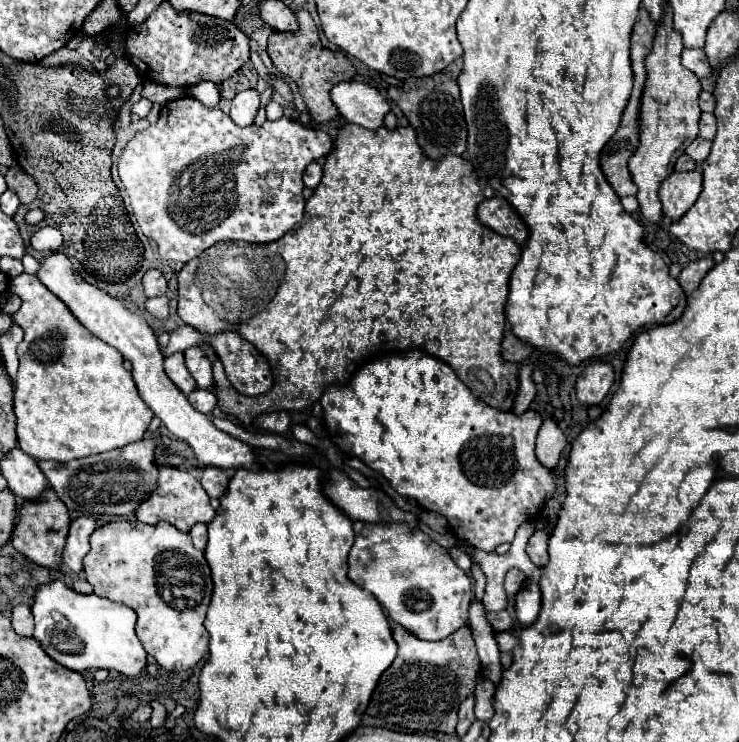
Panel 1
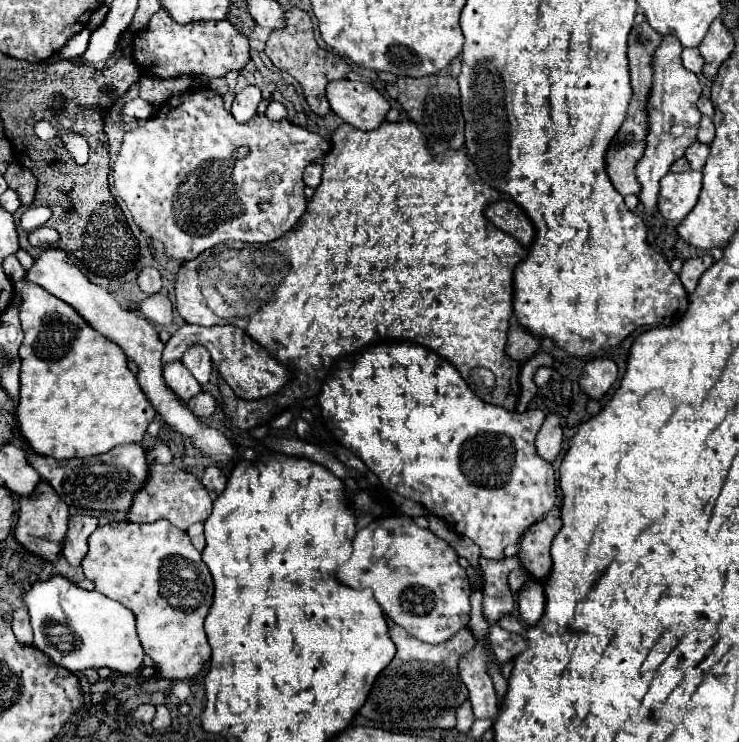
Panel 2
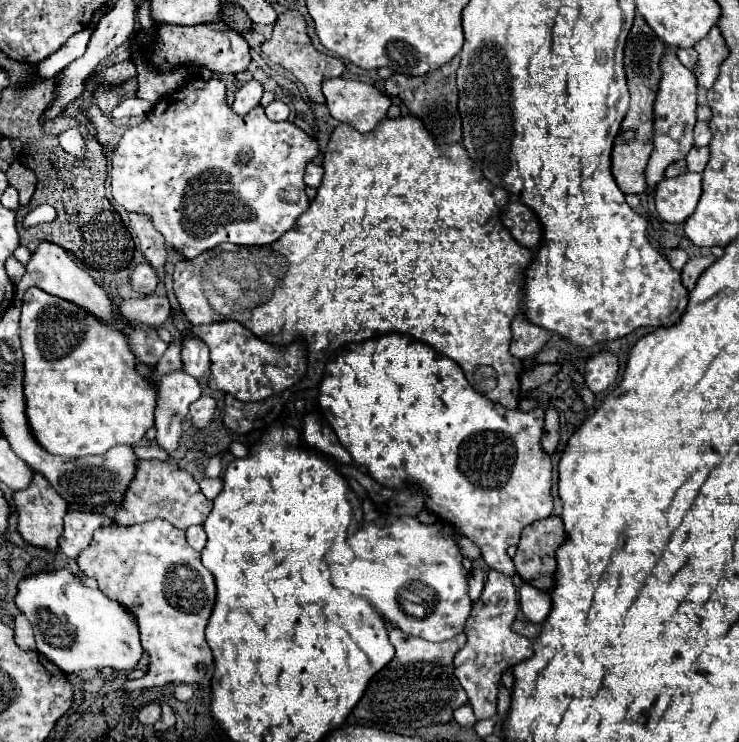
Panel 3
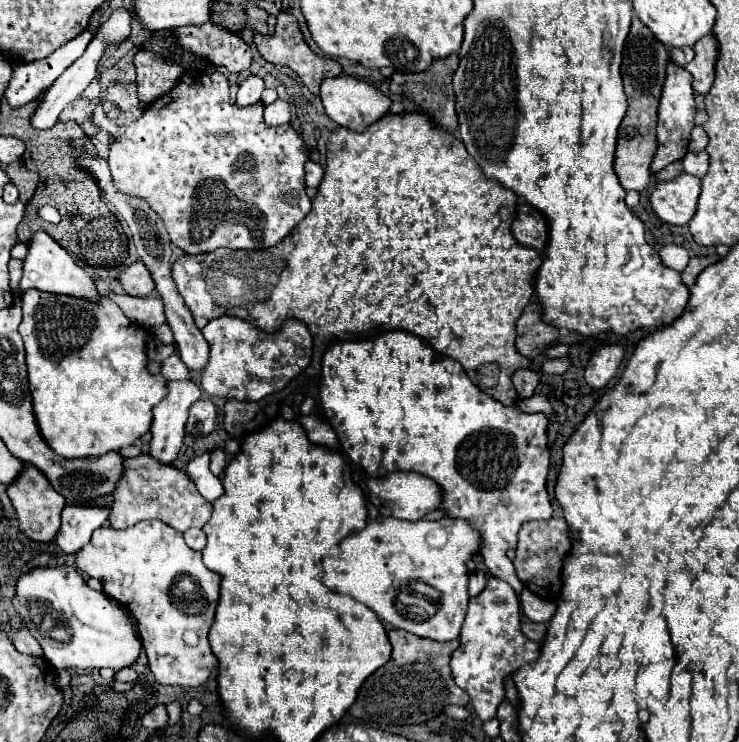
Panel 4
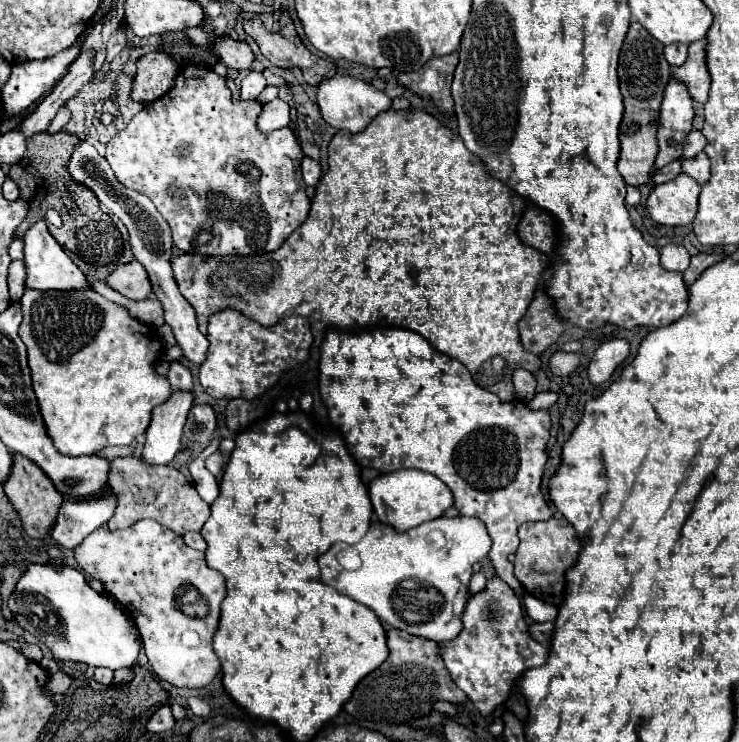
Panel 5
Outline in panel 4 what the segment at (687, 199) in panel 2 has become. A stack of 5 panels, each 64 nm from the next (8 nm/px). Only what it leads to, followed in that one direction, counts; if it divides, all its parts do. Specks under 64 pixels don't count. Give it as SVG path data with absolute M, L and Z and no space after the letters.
M680 174L674 180L660 182L650 196L652 208L666 224L688 224L696 212L700 196L700 178Z

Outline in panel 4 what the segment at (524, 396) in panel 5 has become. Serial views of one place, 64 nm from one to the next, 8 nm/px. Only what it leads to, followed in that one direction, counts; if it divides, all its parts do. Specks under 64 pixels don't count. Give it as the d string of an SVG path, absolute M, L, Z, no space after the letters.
M520 369L520 372L516 372L516 376L514 376L514 386L521 399L524 396L532 396L538 383L539 376L536 370Z

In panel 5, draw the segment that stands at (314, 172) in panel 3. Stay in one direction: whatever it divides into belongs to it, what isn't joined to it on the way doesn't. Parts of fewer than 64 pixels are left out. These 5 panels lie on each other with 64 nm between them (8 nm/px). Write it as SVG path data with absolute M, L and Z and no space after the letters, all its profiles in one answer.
M306 156L302 160L302 176L304 176L306 186L316 186L318 180L320 180L320 164Z

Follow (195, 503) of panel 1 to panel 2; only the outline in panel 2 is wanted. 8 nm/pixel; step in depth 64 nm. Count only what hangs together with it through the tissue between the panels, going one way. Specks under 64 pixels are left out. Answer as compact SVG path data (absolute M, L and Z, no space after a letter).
M152 464L150 480L146 480L144 488L134 496L132 508L128 510L130 522L156 522L160 518L170 520L176 528L186 530L196 522L206 522L212 512L212 498L208 496L202 482L192 472L180 470L174 464Z

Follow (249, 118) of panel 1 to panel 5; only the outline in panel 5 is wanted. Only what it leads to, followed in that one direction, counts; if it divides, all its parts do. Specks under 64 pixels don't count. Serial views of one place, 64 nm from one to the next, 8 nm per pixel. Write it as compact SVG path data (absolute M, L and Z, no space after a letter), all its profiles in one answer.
M248 72L248 76L240 84L240 100L256 100L264 88L264 76L260 72Z

